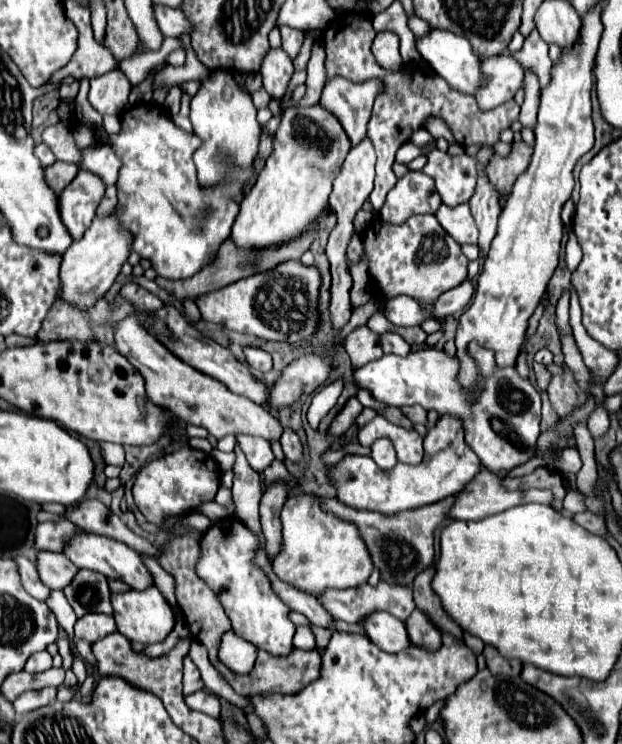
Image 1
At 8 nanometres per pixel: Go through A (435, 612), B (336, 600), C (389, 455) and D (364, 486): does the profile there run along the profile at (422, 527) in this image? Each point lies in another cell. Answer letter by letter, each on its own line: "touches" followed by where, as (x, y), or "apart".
A: touches (420, 571)
B: touches (395, 583)
C: apart
D: touches (394, 513)

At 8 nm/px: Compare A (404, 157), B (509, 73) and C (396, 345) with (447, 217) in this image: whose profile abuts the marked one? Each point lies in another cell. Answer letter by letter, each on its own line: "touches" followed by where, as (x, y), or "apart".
A: apart
B: apart
C: apart

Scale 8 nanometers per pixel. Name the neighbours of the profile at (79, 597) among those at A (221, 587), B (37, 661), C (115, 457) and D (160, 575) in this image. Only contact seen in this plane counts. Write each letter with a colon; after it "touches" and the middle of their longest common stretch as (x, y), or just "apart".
A: apart
B: apart
C: apart
D: apart

